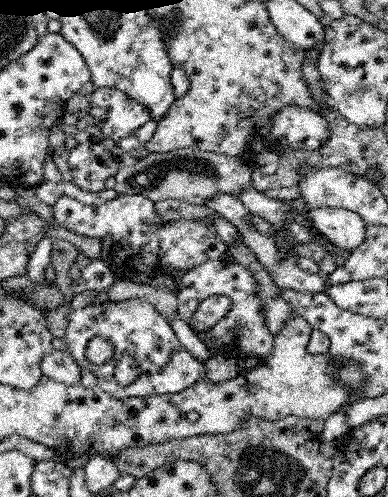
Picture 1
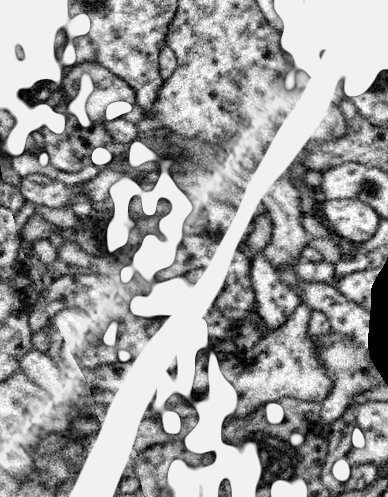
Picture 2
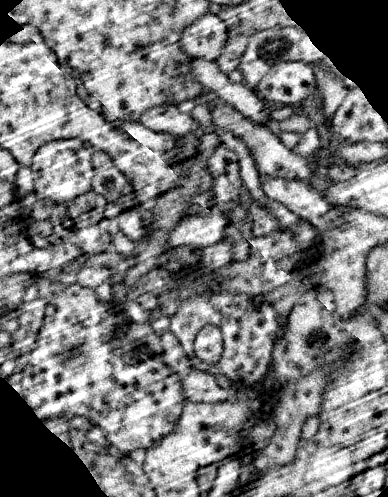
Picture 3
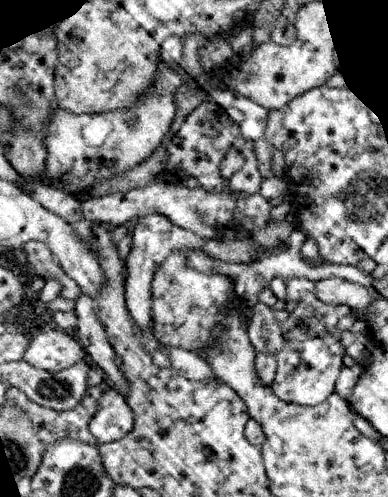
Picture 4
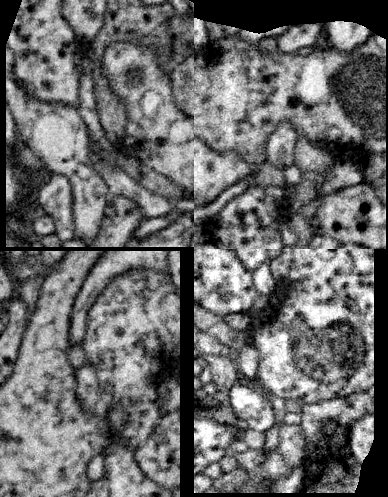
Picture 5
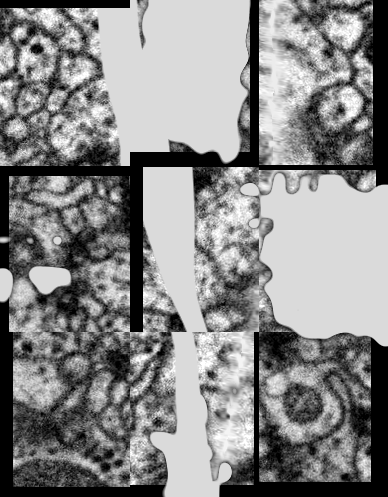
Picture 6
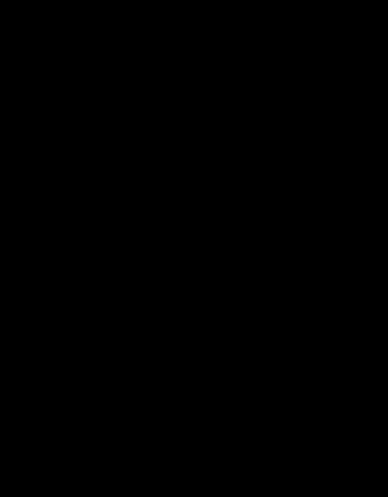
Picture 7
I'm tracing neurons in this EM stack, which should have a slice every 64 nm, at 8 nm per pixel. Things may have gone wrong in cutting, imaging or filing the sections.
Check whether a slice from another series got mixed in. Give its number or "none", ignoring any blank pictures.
none

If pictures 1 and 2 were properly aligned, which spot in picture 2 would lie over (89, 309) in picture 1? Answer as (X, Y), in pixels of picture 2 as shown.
(58, 283)

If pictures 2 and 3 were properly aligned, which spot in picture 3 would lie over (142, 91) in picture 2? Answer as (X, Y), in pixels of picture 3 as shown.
(90, 135)

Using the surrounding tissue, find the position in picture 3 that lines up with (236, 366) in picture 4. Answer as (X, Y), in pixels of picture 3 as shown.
(130, 150)

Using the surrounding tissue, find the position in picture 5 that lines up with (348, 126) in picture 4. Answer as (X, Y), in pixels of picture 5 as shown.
(361, 284)

